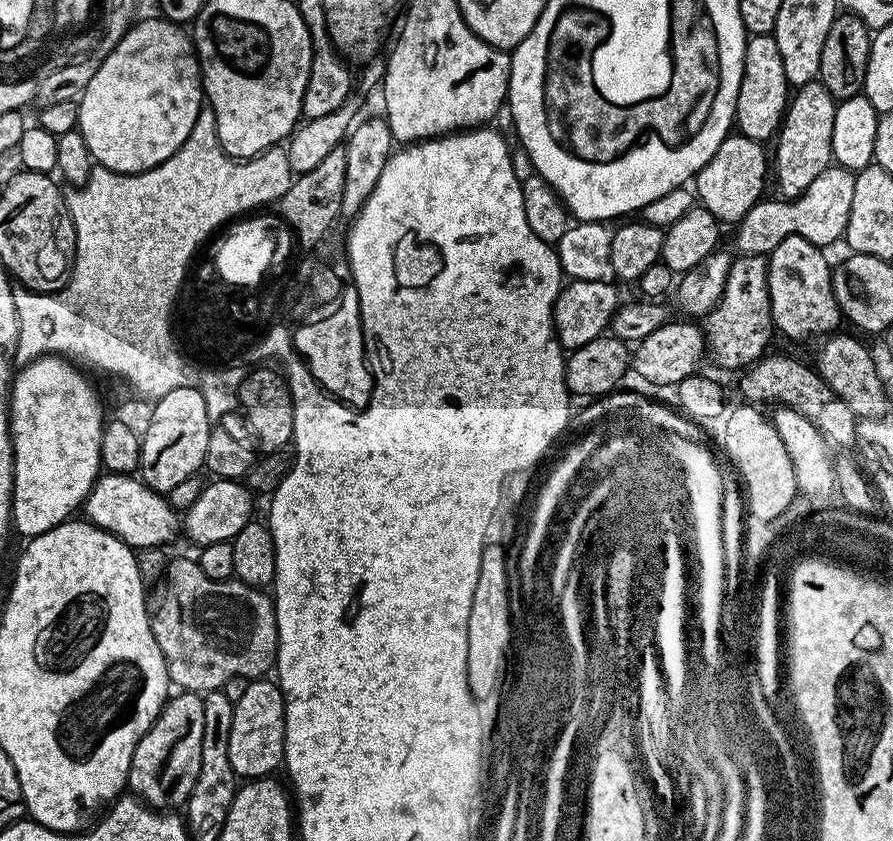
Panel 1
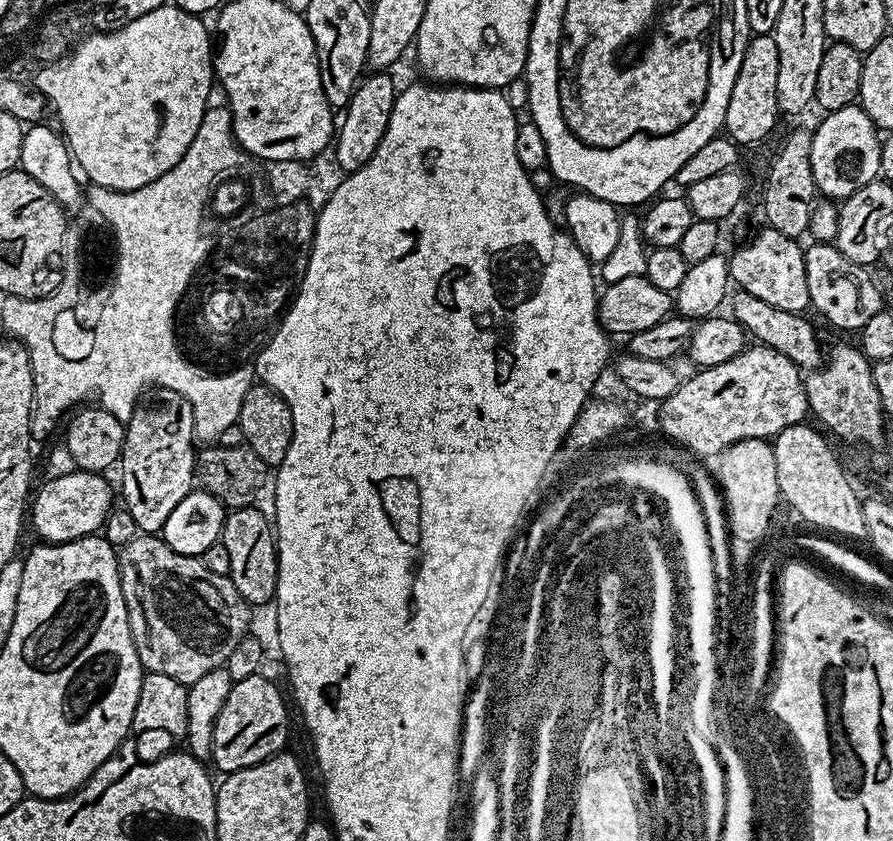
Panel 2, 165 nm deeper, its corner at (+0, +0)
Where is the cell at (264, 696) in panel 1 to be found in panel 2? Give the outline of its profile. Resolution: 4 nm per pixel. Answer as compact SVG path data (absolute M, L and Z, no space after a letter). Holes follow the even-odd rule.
M257 674L233 683L230 698L226 698L226 703L222 706L222 714L218 714L218 722L214 722L214 742L210 760L221 768L221 773L227 774L249 768L272 756L277 756L279 752L283 752L289 747L288 708L284 705L284 696L278 689L280 688L275 683L267 681L266 678Z

